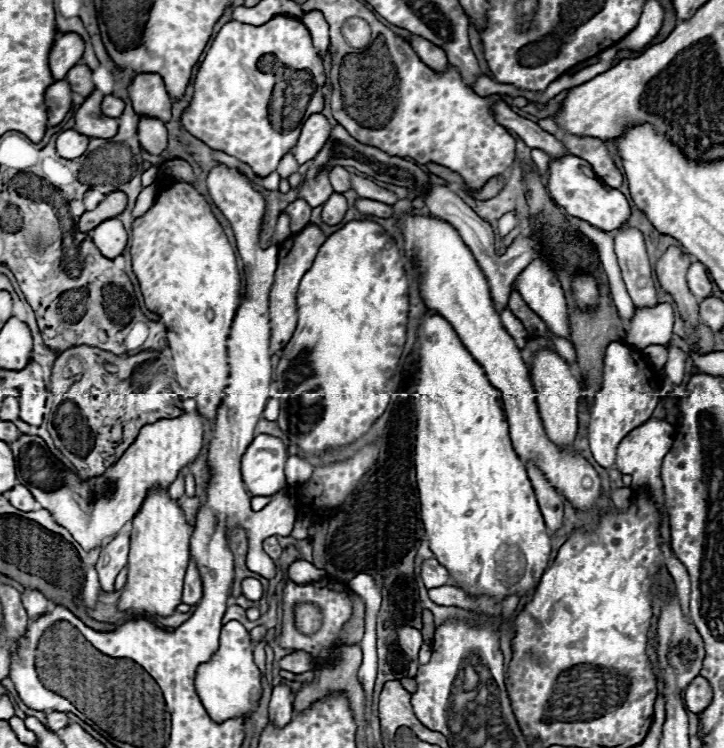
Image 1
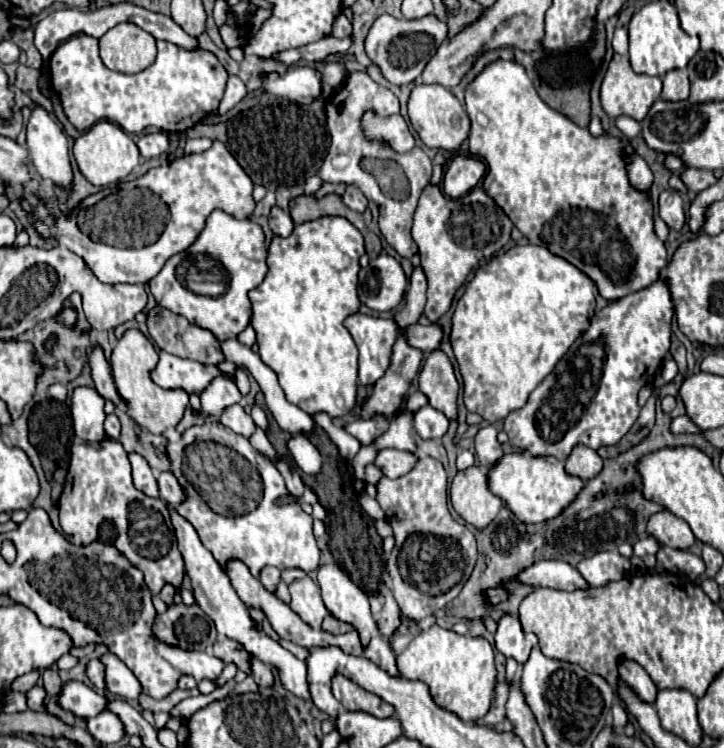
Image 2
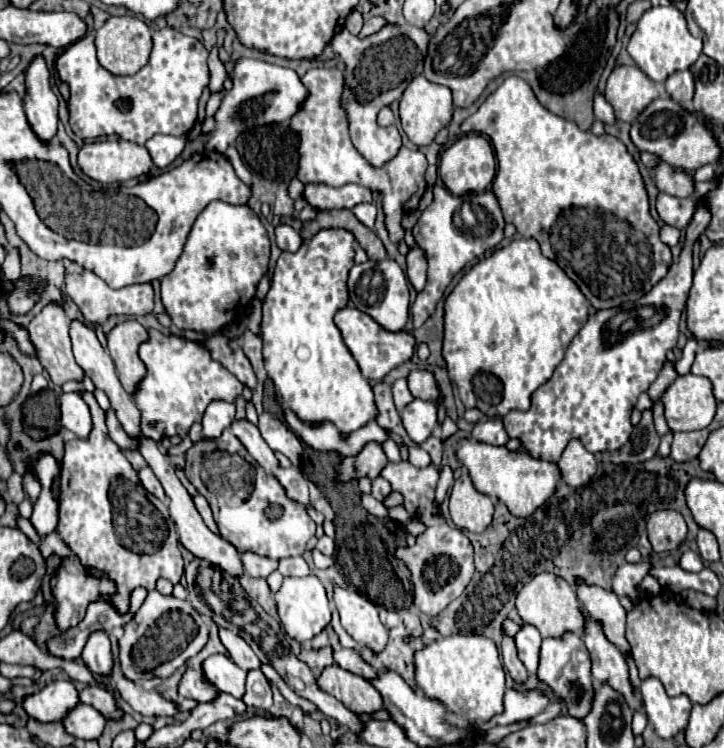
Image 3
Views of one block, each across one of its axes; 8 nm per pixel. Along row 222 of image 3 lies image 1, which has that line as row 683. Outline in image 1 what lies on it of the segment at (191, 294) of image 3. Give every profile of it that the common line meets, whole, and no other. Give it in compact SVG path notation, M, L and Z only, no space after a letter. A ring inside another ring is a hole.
M232 620L224 624L222 634L220 634L220 648L216 650L212 660L208 664L200 664L200 668L196 670L194 688L212 720L224 722L224 720L240 718L240 716L248 718L256 712L258 702L262 698L264 676L254 664L254 656L252 656L254 646L256 644L250 640L248 630L240 622Z

